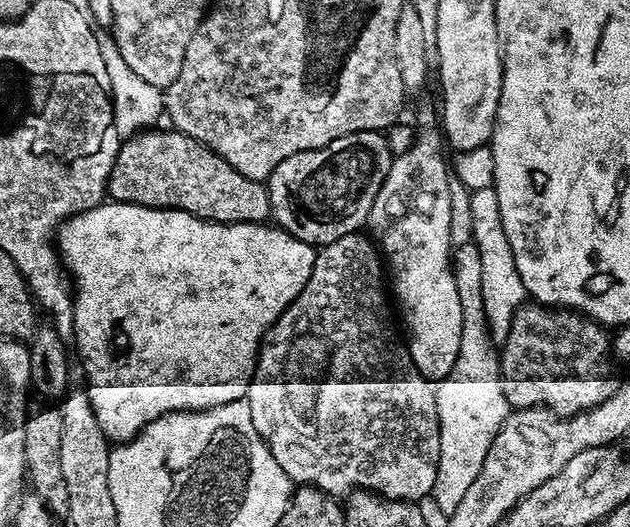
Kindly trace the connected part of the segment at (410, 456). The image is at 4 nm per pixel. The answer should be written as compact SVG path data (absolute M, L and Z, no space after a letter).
M350 232L348 236L337 238L332 244L322 245L316 251L315 265L309 274L309 282L305 282L301 294L297 294L297 298L275 319L273 326L269 326L269 330L263 335L259 357L255 359L255 373L251 376L251 384L247 388L245 399L257 434L261 434L273 458L277 458L277 466L281 466L281 470L285 470L285 474L296 485L320 488L327 495L336 498L346 497L352 490L366 490L378 492L388 500L419 502L422 501L422 496L427 498L432 495L434 479L437 476L438 456L441 454L441 434L434 397L435 384L425 379L417 370L411 351L401 339L400 329L397 324L395 329L395 324L391 321L393 308L389 303L388 289L385 287L385 264L381 259L380 249L366 235L364 236L359 232Z

